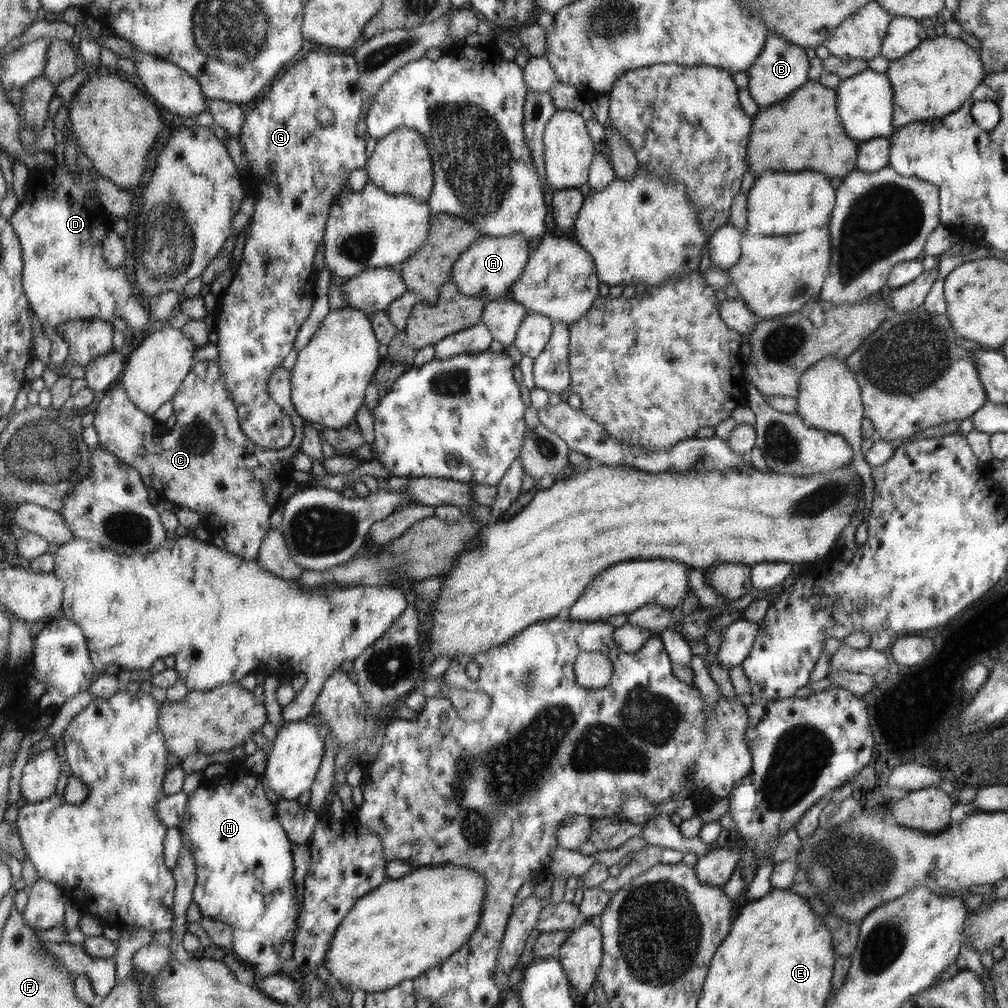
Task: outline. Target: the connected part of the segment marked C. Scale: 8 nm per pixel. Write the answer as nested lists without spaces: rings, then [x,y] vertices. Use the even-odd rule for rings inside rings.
[[[212,360],[195,363],[191,372],[184,378],[183,384],[179,386],[178,392],[171,398],[176,415],[176,423],[172,427],[161,426],[153,415],[136,408],[121,383],[98,401],[92,426],[99,436],[98,446],[135,467],[143,482],[156,490],[160,498],[197,512],[202,518],[200,526],[211,536],[222,537],[227,551],[239,555],[240,558],[256,561],[261,550],[260,544],[263,544],[263,538],[269,533],[270,516],[282,490],[282,469],[292,466],[292,458],[299,451],[302,442],[302,424],[305,421],[296,412],[291,401],[291,371],[286,371],[282,366],[276,369],[269,378],[268,389],[271,390],[276,404],[290,417],[294,425],[295,438],[286,448],[266,449],[247,437],[240,426],[240,415],[235,402],[231,399],[231,394],[219,373],[219,366]]]

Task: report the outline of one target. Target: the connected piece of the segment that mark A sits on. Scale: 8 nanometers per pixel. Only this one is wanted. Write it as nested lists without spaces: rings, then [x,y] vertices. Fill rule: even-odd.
[[[524,234],[503,238],[481,236],[470,249],[463,252],[459,261],[456,262],[452,270],[451,282],[459,287],[459,291],[464,296],[475,296],[486,302],[502,299],[526,270],[526,264],[530,258],[530,247],[530,241],[524,239]]]

